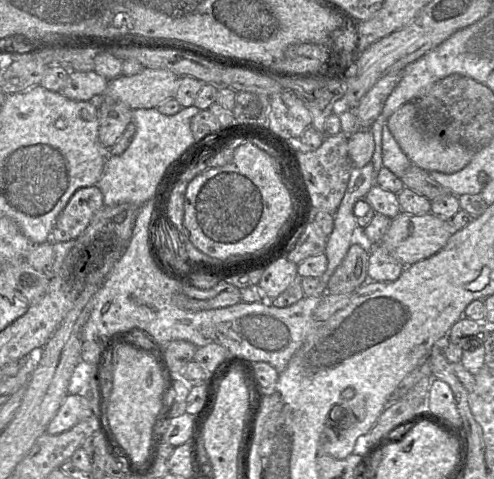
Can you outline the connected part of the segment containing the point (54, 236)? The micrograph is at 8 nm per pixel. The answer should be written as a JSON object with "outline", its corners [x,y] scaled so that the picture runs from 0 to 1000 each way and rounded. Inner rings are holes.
{"outline":[[[200,390],[160,392],[119,447],[103,484],[103,501],[152,501],[174,478],[190,447],[209,432],[209,405]]]}

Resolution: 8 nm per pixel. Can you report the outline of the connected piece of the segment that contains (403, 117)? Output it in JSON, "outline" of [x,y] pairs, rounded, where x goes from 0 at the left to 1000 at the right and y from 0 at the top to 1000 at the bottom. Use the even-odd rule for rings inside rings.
{"outline":[[[824,213],[783,251],[787,271],[834,342],[870,357],[913,363],[931,357],[953,336],[960,315],[921,296],[909,296],[877,276],[860,276],[846,261],[846,228],[840,213]]]}

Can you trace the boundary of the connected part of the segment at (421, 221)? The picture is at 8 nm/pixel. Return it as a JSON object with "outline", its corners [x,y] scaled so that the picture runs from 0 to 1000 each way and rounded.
{"outline":[[[812,443],[791,457],[785,478],[763,511],[771,511],[787,532],[818,555],[830,555],[889,526],[903,511],[915,486],[911,461],[874,443],[858,449]]]}

